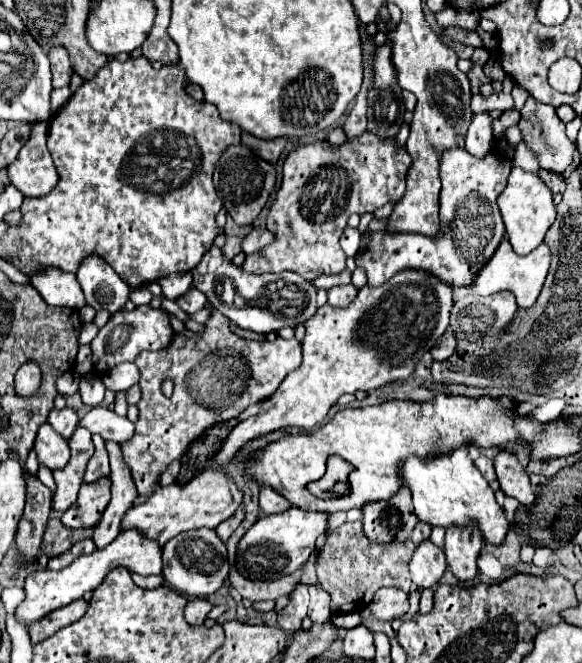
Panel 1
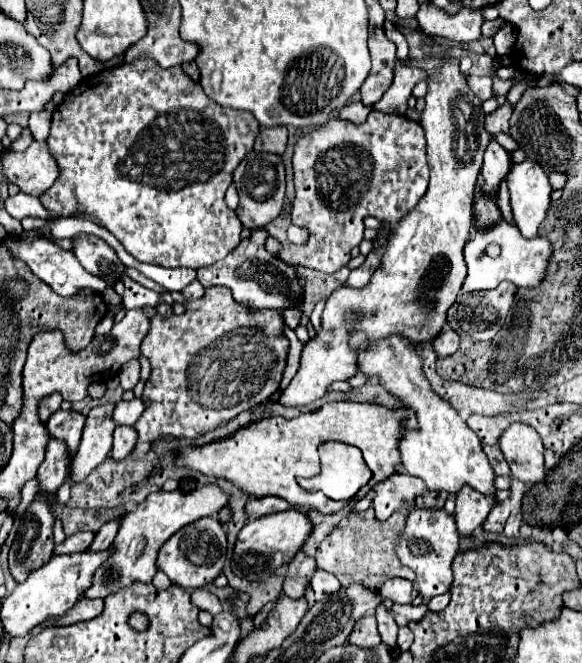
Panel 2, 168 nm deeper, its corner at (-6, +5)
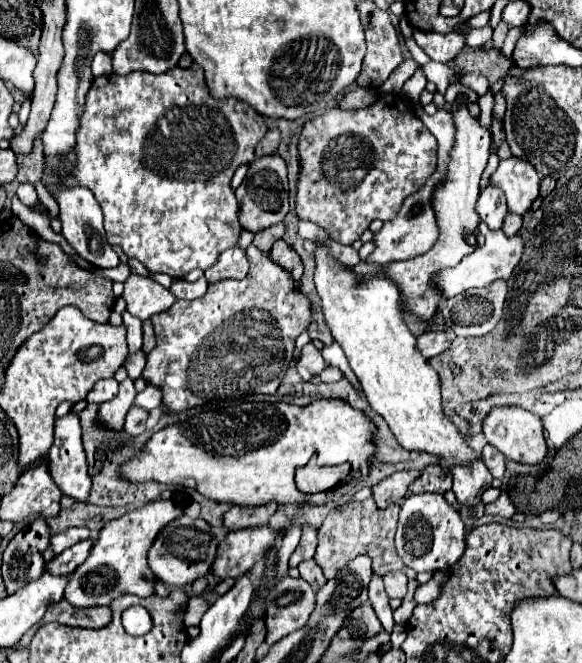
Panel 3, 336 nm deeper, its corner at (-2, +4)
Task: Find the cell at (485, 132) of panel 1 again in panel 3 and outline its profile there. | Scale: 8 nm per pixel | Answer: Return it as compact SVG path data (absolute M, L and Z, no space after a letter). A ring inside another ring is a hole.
M488 184L486 190L480 192L476 210L480 214L480 220L484 220L490 226L490 230L500 230L502 222L504 222L504 218L508 214L506 198L504 198L504 194L500 190L496 190L496 186Z

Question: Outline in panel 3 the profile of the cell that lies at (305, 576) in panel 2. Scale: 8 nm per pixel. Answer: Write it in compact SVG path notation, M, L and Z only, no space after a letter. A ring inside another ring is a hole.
M304 526L302 528L302 538L300 538L300 544L296 546L292 558L290 558L290 566L298 566L298 562L302 560L308 560L314 556L314 550L316 550L316 534L318 530L314 526Z

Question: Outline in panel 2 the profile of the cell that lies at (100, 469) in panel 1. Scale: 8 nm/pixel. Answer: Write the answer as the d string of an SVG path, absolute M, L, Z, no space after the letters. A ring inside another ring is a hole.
M116 427L114 429L114 445L112 445L110 457L114 461L122 461L124 457L128 457L128 453L134 449L134 445L136 445L134 427Z

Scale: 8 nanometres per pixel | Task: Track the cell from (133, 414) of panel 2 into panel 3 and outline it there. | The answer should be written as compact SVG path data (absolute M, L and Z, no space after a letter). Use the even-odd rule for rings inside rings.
M148 386L146 390L142 390L138 396L136 396L136 406L144 406L146 410L152 410L156 406L162 404L162 390L156 388L156 386Z

